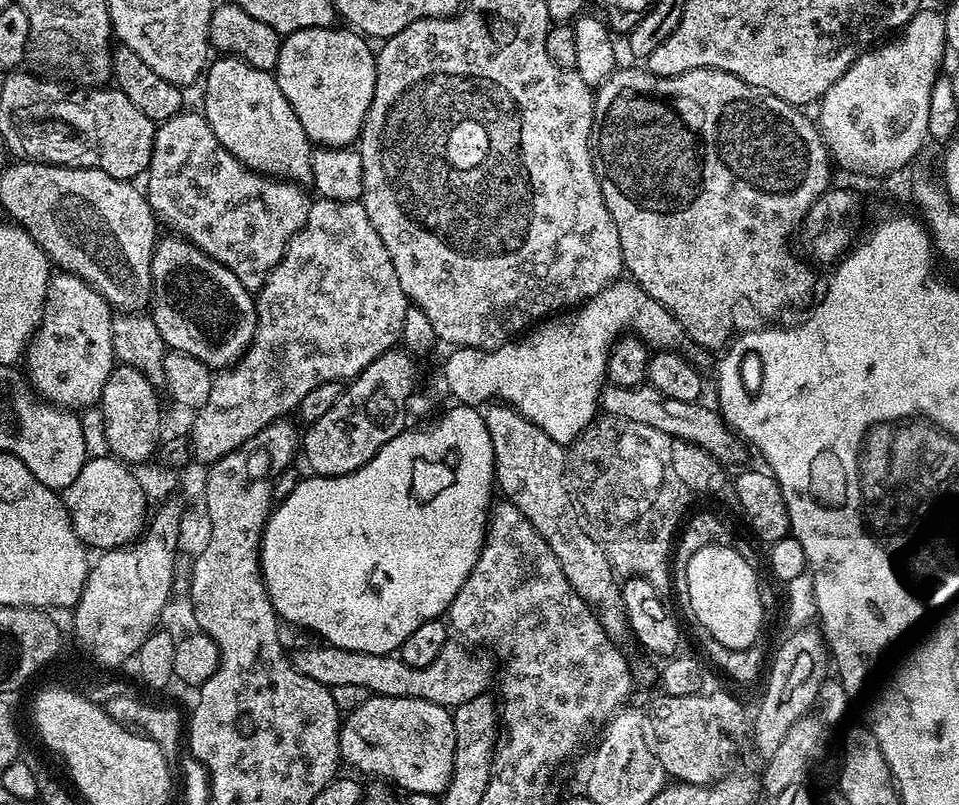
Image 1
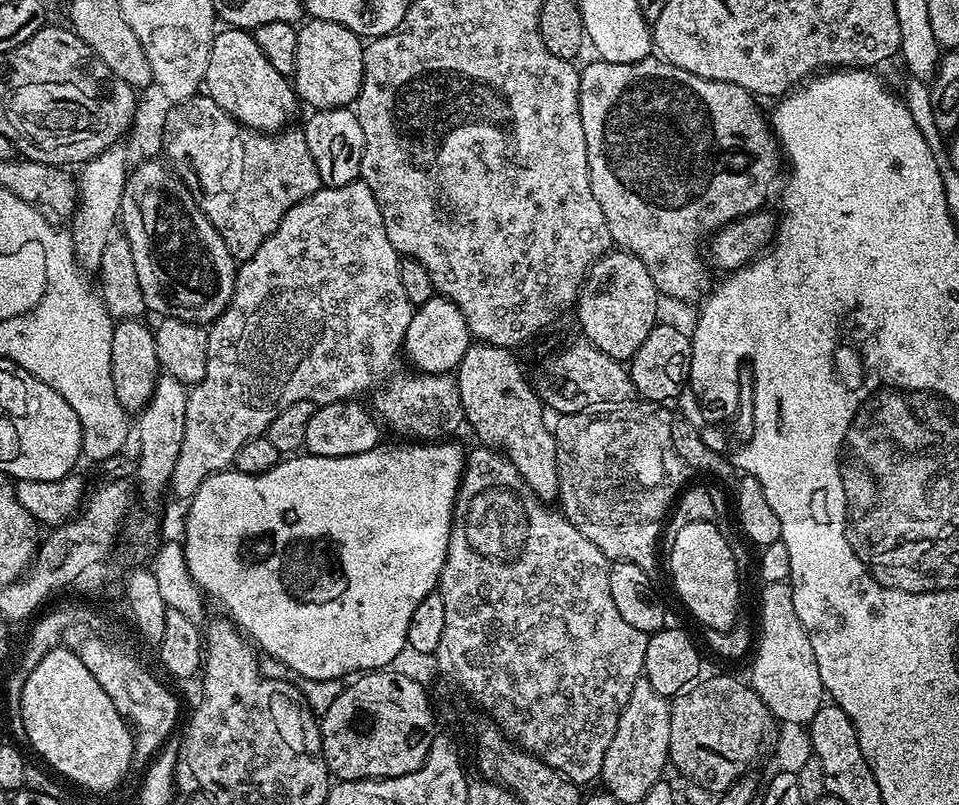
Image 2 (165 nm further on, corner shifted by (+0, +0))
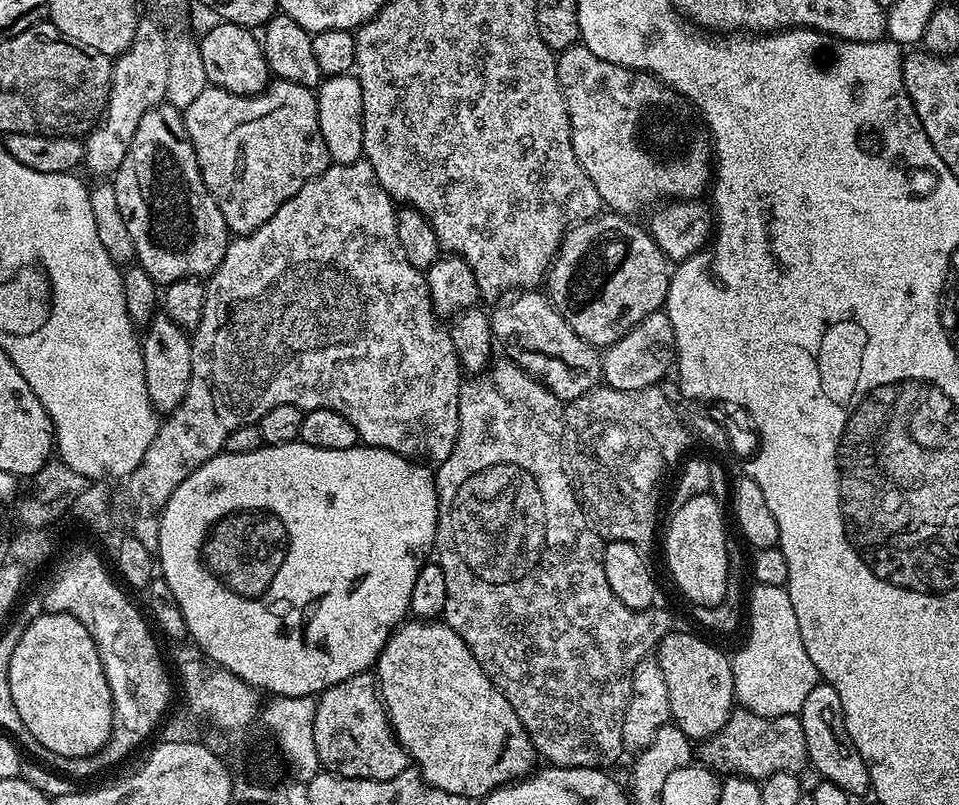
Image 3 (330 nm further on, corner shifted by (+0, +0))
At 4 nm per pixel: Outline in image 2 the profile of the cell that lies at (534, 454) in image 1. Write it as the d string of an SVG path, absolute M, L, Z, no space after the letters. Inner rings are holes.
M479 342L466 350L462 362L454 369L464 419L467 427L476 431L481 445L503 452L512 461L534 495L552 502L560 490L556 437L550 424L544 421L544 401L512 356L515 355L509 349Z

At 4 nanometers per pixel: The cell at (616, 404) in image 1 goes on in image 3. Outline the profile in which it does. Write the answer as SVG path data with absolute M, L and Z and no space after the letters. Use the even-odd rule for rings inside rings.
M517 291L493 308L496 309L490 312L492 335L495 343L504 347L503 355L545 384L561 402L576 400L601 383L601 353L574 334L566 318L556 312L543 291Z

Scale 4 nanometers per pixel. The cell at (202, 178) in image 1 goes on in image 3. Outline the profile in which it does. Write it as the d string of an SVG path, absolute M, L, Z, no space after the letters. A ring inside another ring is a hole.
M273 79L256 96L239 96L209 86L183 108L186 134L194 146L200 177L218 202L229 233L258 230L306 182L330 166L318 126L316 93L298 82Z

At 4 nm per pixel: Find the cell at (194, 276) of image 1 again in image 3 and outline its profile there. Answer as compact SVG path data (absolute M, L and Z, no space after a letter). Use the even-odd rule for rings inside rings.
M165 102L163 104L155 104L153 108L146 110L146 114L142 114L142 122L138 122L138 130L134 130L134 142L130 142L130 150L126 150L126 158L122 158L120 169L114 173L114 187L116 189L118 207L122 212L122 219L126 222L126 227L130 230L130 237L133 239L135 259L146 270L146 274L150 274L150 278L154 278L157 286L167 286L178 282L180 279L190 279L192 277L207 278L211 276L214 270L218 270L222 258L226 258L230 233L226 226L226 218L222 218L222 210L218 210L218 202L214 202L214 198L204 184L204 179L200 177L200 167L196 161L194 146L186 134L184 114L181 109Z

